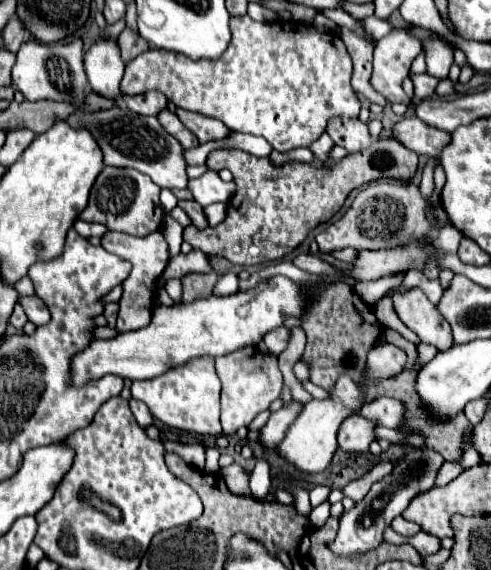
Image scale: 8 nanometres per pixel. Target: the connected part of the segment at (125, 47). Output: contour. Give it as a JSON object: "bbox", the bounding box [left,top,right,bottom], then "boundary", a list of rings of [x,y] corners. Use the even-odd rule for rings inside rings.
{"bbox":[117,28,151,64],"boundary":[[[125,28],[125,30],[119,34],[117,44],[119,44],[119,48],[121,48],[121,58],[123,58],[125,64],[127,64],[129,60],[137,58],[141,52],[147,52],[147,50],[151,48],[147,40],[143,40],[141,36],[137,36],[137,34],[131,32],[129,28]]]}

